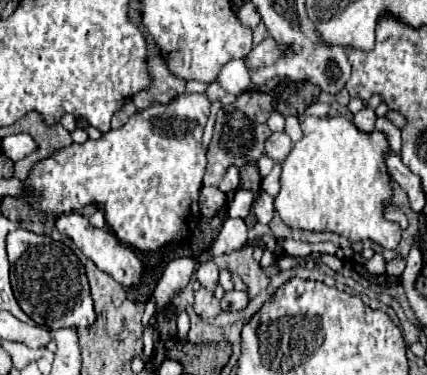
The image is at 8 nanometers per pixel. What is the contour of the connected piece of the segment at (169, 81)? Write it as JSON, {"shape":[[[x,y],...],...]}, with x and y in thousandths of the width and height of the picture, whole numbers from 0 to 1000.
{"shape":[[[354,107],[354,133],[349,133],[349,203],[358,208],[358,229],[349,229],[349,240],[330,240],[330,251],[311,251],[311,272],[326,293],[335,293],[363,272],[391,277],[415,251],[433,243],[433,213],[410,208],[391,187],[386,160],[377,155],[358,107]]]}

